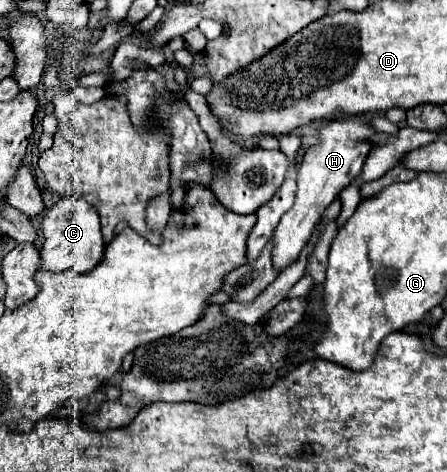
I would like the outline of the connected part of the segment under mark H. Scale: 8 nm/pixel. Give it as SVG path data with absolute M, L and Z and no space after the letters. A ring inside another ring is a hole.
M346 118L346 120L334 120L328 122L318 130L318 144L312 146L304 160L298 166L298 192L294 206L282 216L278 228L274 230L272 242L274 242L274 266L278 270L284 270L290 266L300 250L306 246L316 222L320 220L322 212L338 198L338 194L362 172L362 164L368 156L370 144L364 142L374 134L372 126L368 126L366 120L358 118Z

